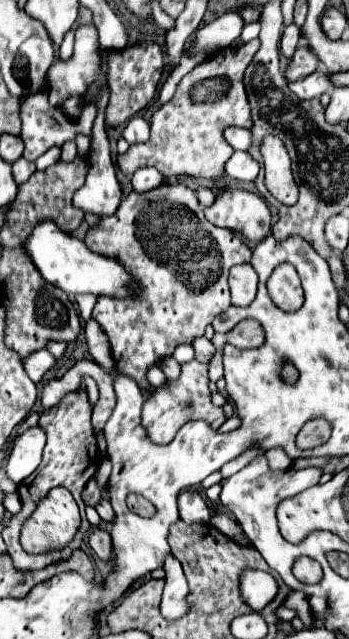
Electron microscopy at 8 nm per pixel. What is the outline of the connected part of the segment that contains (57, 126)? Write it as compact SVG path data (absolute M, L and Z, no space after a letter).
M49 92L25 98L21 102L21 120L23 120L23 128L21 128L21 138L25 142L25 152L23 158L27 160L37 160L41 154L45 154L51 146L61 146L65 140L73 140L77 132L83 132L87 136L91 136L91 126L97 114L97 106L95 103L90 102L84 106L84 112L80 114L79 122L71 121L65 116L63 110L55 110L49 104Z

